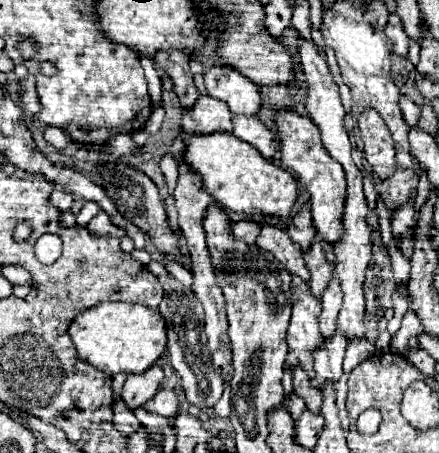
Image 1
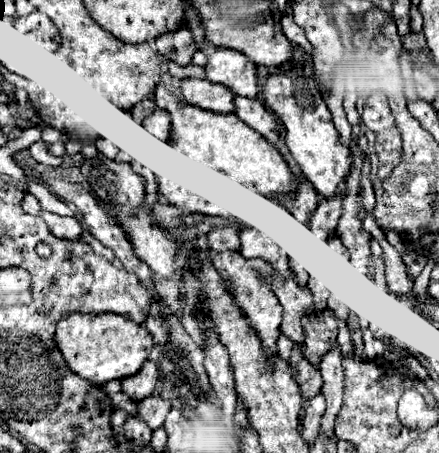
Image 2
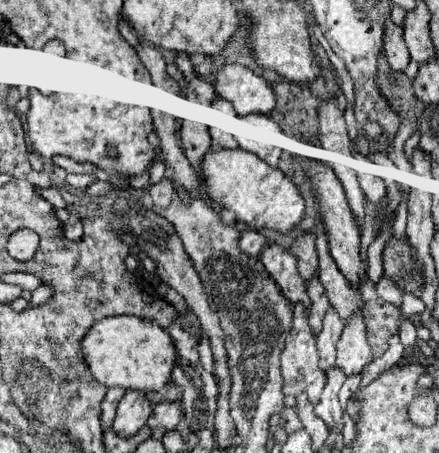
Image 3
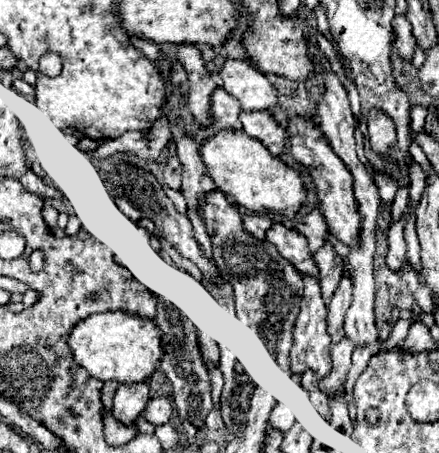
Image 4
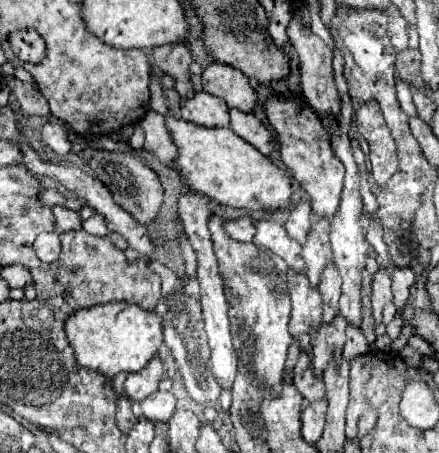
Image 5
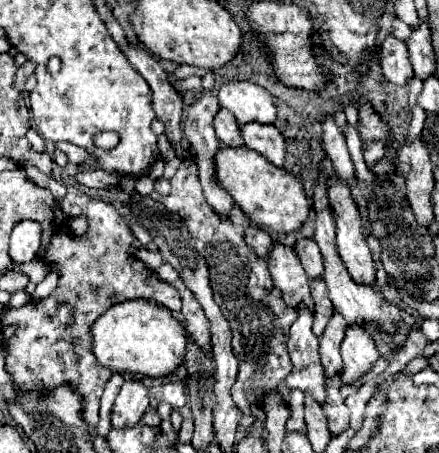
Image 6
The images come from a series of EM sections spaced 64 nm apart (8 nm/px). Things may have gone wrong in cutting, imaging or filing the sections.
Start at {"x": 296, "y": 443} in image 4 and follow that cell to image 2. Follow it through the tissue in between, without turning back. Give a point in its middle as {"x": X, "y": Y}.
{"x": 314, "y": 406}

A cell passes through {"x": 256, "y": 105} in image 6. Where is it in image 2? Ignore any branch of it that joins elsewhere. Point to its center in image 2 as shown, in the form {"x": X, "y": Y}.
{"x": 226, "y": 67}

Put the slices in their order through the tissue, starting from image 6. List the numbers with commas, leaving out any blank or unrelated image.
6, 3, 4, 1, 5, 2

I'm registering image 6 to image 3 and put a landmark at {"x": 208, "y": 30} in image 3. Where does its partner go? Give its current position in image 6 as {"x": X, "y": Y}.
{"x": 206, "y": 40}

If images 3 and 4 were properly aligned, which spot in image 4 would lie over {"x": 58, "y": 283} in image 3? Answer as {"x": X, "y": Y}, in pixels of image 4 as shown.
{"x": 50, "y": 285}

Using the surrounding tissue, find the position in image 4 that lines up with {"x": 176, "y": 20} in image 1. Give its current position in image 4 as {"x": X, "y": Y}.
{"x": 187, "y": 8}

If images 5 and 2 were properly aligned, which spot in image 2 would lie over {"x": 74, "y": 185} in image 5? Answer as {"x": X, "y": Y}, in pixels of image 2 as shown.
{"x": 66, "y": 195}

